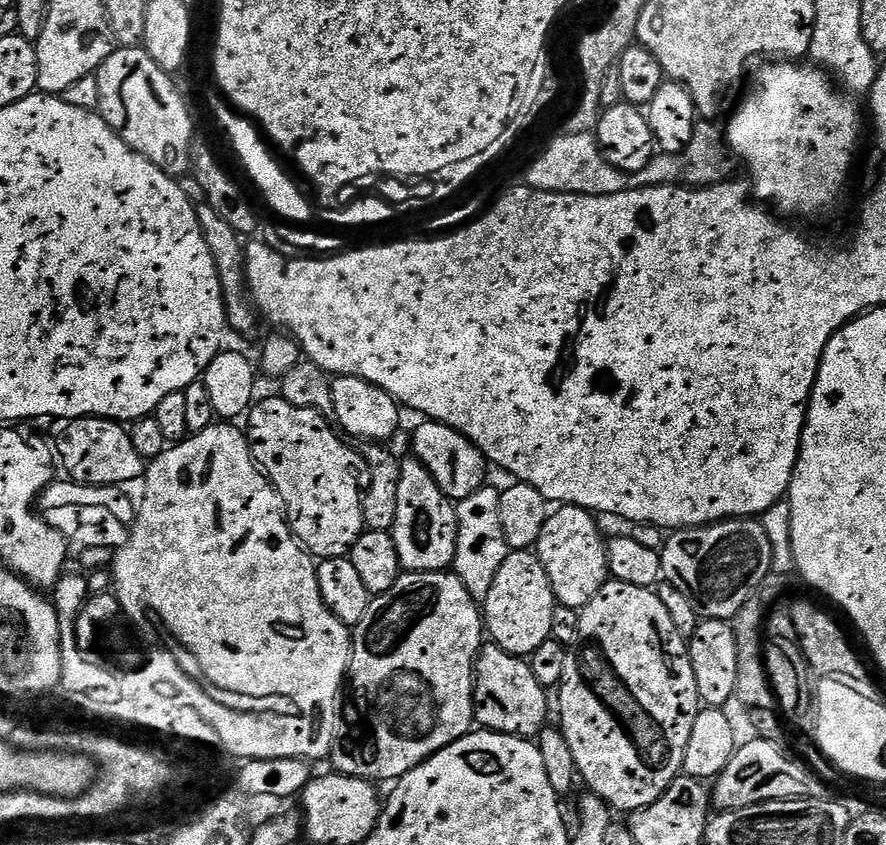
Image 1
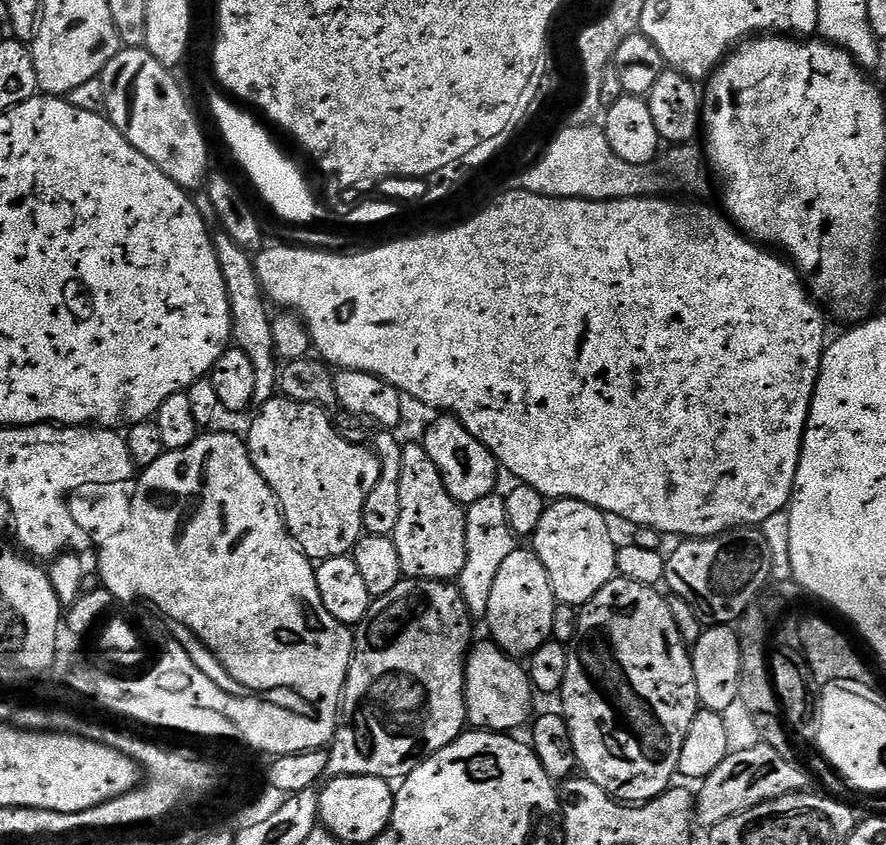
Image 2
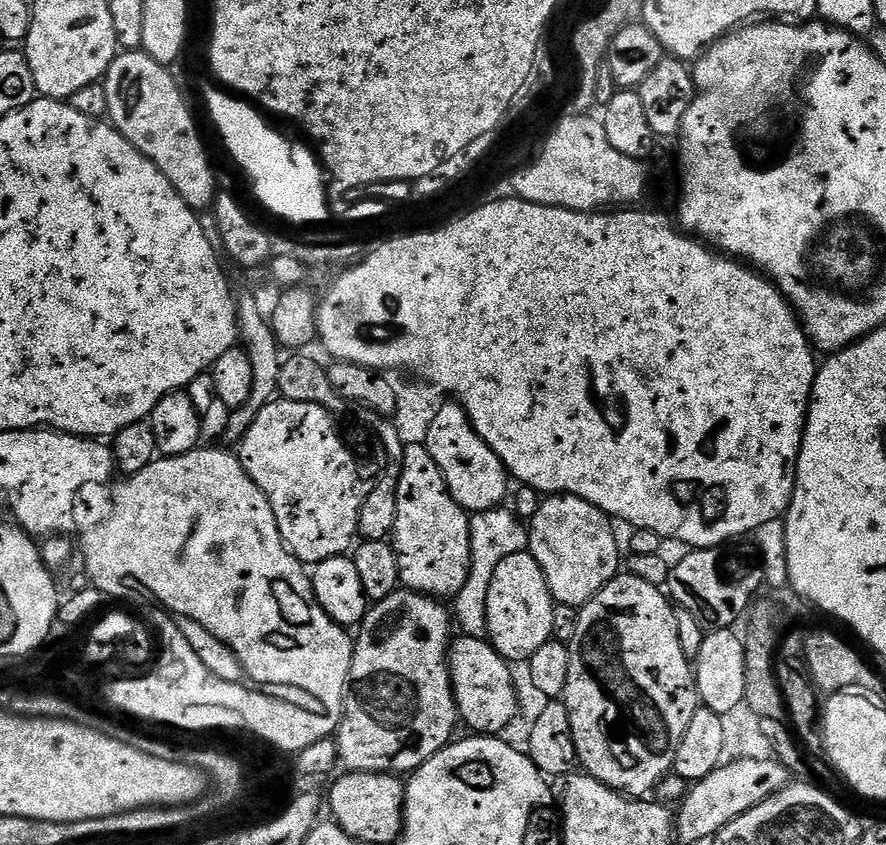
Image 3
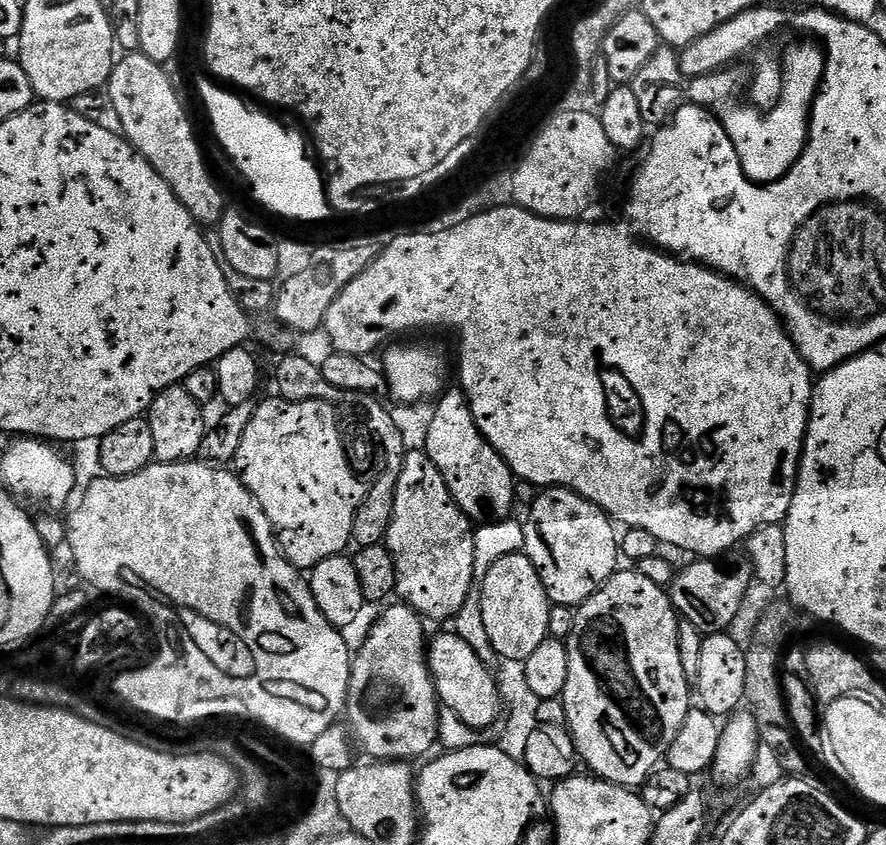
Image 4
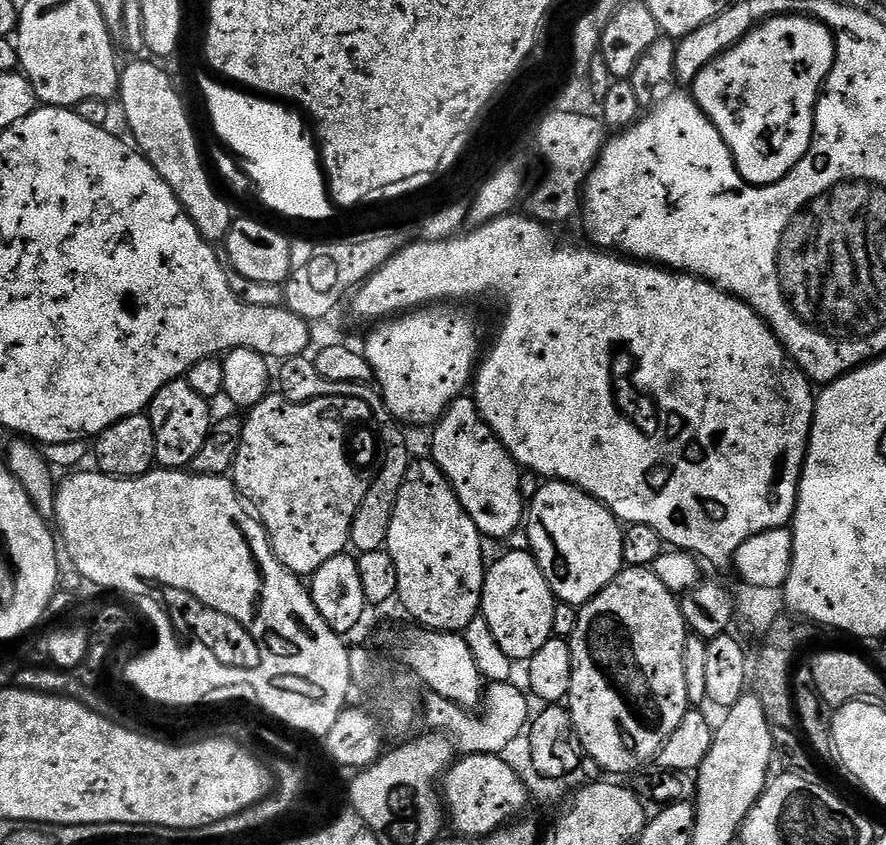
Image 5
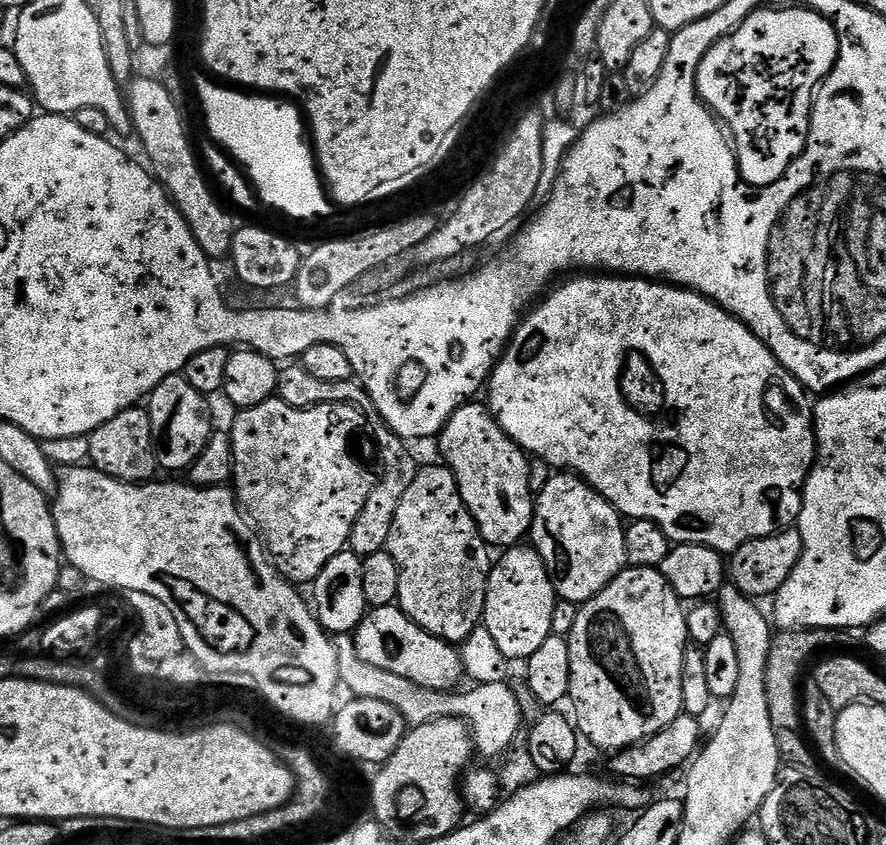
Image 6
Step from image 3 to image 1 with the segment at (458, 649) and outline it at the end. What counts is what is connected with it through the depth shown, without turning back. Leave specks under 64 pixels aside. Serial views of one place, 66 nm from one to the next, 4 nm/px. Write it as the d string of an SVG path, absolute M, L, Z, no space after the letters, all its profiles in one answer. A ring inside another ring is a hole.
M491 642L481 647L476 657L476 724L481 729L536 738L550 720L549 697L538 678L534 678L534 670L527 659L512 656Z

